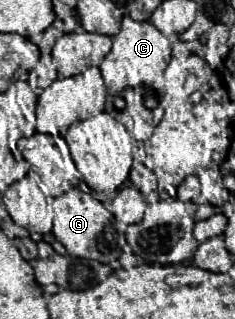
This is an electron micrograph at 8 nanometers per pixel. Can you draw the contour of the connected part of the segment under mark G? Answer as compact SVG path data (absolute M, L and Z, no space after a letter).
M71 189L51 201L51 209L55 213L53 219L53 235L67 249L71 257L83 257L99 263L115 263L123 251L123 243L119 233L113 227L113 215L89 193L79 189Z

